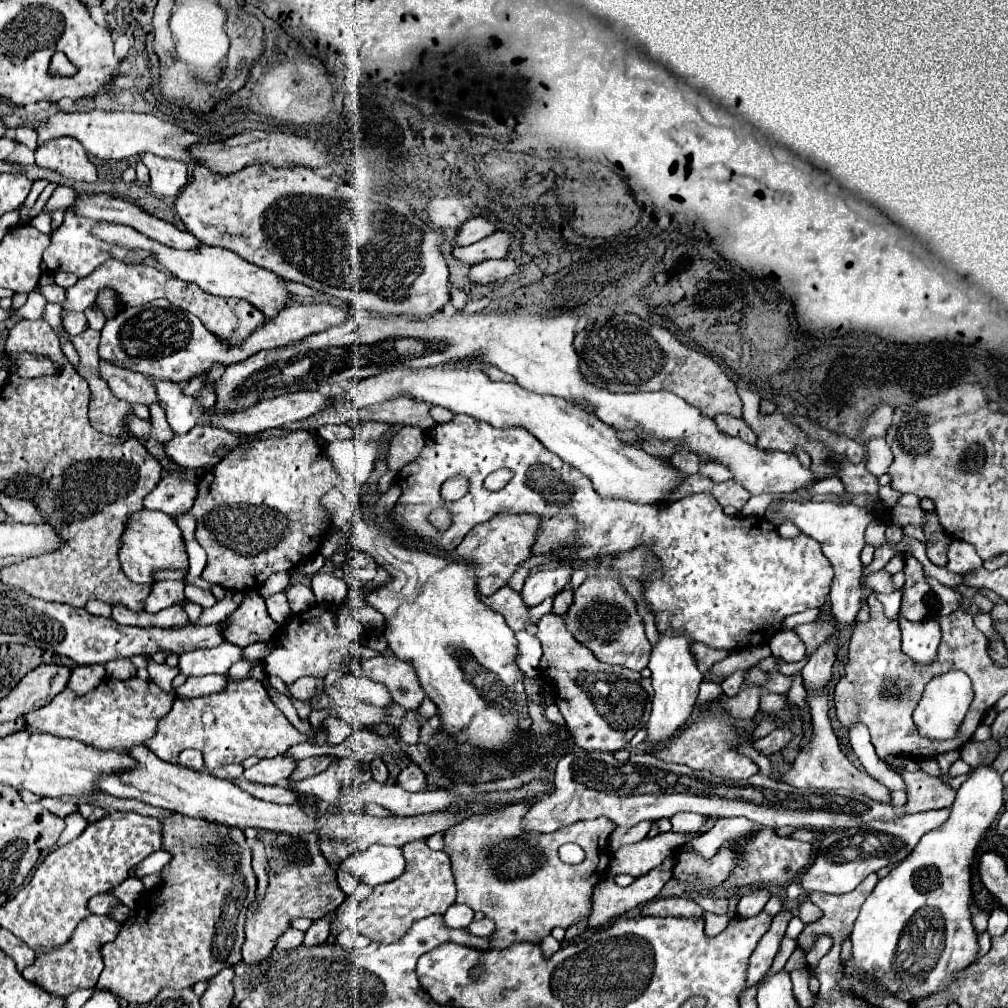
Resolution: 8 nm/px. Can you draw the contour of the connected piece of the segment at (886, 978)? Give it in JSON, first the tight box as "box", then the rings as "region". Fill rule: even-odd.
{"box":[838,765,1004,1005],"region":[[[980,765],[978,769],[974,769],[974,773],[956,791],[956,799],[950,807],[950,817],[938,829],[928,831],[916,843],[912,853],[902,863],[898,863],[884,879],[878,881],[878,885],[862,905],[850,935],[852,959],[850,965],[842,965],[842,977],[838,979],[838,987],[842,993],[862,999],[866,1005],[872,1005],[864,997],[864,991],[856,989],[856,983],[866,983],[874,979],[878,987],[886,989],[900,1001],[914,1005],[920,999],[944,991],[960,971],[968,969],[978,961],[980,945],[974,933],[976,929],[972,925],[972,913],[970,913],[970,899],[972,899],[970,879],[972,879],[976,849],[1004,805],[1002,789],[1004,785],[1000,781],[1000,773],[996,773],[990,765]]]}

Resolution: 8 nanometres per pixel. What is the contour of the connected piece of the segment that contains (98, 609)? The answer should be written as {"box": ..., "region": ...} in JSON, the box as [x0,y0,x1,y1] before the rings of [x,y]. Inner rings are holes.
{"box":[84,601,110,617],"region":[[[88,601],[84,605],[84,609],[90,613],[90,615],[96,615],[96,617],[110,617],[110,605],[106,605],[104,601]]]}

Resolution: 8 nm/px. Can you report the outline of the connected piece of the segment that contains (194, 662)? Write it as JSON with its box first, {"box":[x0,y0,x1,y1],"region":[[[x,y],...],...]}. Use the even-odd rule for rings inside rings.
{"box":[180,643,242,677],"region":[[[222,643],[214,649],[198,649],[180,655],[180,673],[186,677],[208,675],[208,673],[228,673],[228,669],[242,659],[242,649],[230,643]]]}

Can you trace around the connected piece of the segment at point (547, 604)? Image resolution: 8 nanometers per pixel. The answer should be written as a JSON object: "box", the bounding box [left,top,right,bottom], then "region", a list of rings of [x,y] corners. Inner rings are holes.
{"box":[480,587,552,632],"region":[[[508,587],[498,589],[494,595],[482,597],[480,599],[492,607],[498,609],[500,615],[504,615],[506,625],[514,632],[526,631],[528,625],[534,625],[542,615],[552,611],[552,599],[546,599],[544,603],[540,603],[538,607],[527,607],[523,602],[520,593],[510,591]]]}

